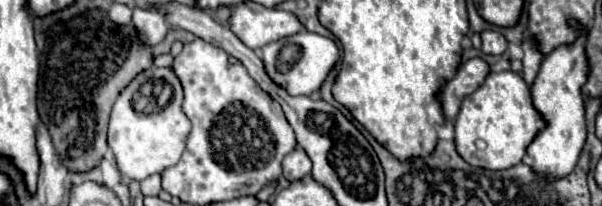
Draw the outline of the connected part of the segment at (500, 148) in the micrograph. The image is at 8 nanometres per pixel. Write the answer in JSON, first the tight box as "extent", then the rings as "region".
{"extent":[455,71,541,169],"region":[[[491,71],[485,85],[463,99],[457,123],[455,123],[455,143],[459,155],[473,167],[483,169],[509,169],[523,161],[525,145],[537,137],[541,131],[541,117],[531,103],[531,89],[521,75],[515,71]]]}

